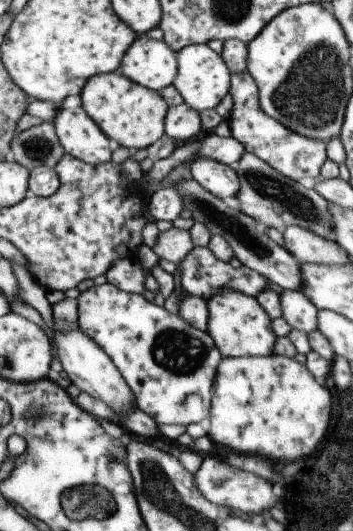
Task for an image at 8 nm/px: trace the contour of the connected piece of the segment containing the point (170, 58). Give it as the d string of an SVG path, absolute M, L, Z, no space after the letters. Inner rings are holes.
M145 35L140 36L135 44L128 50L124 58L123 66L120 73L141 86L162 91L164 88L171 86L176 81L179 74L178 52L162 40L150 40Z

